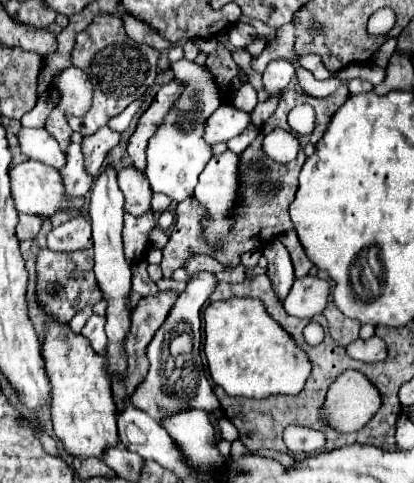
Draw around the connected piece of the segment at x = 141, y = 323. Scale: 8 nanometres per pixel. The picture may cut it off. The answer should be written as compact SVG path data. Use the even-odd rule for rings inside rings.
M159 291L157 295L149 295L149 297L143 297L137 307L133 309L131 313L131 329L129 329L129 337L125 341L125 351L127 351L127 361L129 361L129 369L127 369L127 377L125 379L117 379L113 383L113 397L115 401L123 399L125 395L131 395L139 381L145 377L147 369L149 369L149 363L147 363L147 355L145 355L145 349L149 345L149 341L153 339L153 333L161 327L161 323L165 321L165 317L169 315L169 309L173 307L173 303L177 301L179 293L177 291Z

